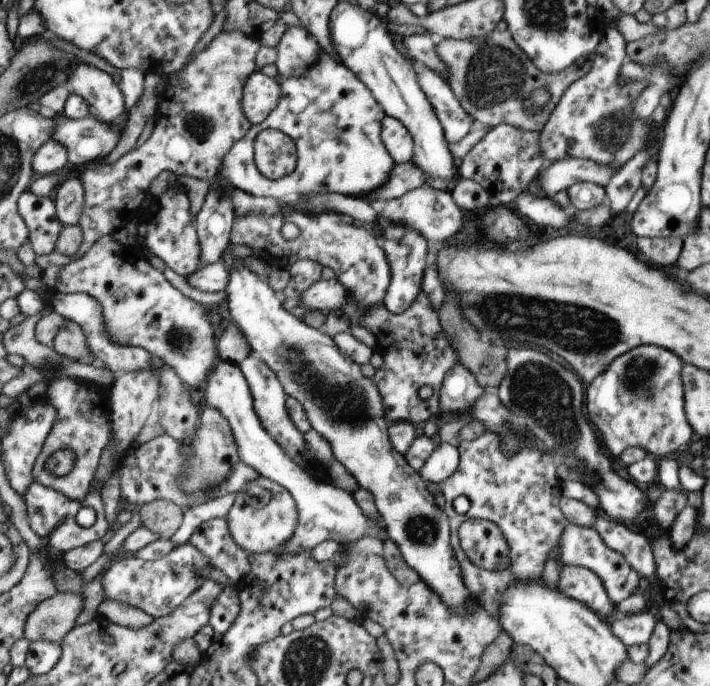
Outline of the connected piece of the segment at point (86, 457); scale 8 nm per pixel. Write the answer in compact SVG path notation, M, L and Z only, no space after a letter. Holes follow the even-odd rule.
M27 364L24 366L23 374L20 377L5 384L4 394L15 399L25 399L42 388L43 394L57 408L57 421L41 454L39 454L39 458L37 458L34 468L35 482L40 482L47 488L53 488L53 490L65 494L69 500L83 503L91 491L91 482L93 482L95 472L101 464L101 456L103 456L105 448L109 446L111 436L114 433L110 390L104 386L97 387L89 380L74 379L70 376L61 376L61 378L51 380L49 383L46 373ZM65 448L71 448L75 452L77 462L75 462L73 472L57 478L49 472L48 468L45 468L45 464L57 451L65 450Z

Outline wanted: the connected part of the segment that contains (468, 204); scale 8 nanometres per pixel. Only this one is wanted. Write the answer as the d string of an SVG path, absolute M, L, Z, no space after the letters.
M457 179L457 184L449 190L453 202L465 212L476 212L494 203L490 193L471 179Z

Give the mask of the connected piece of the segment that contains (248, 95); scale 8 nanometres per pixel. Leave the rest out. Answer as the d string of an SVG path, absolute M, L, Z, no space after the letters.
M257 69L244 86L242 110L251 125L263 123L276 108L281 88L277 77L267 78Z

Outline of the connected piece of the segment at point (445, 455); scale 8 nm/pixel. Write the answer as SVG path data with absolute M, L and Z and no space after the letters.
M438 440L435 450L427 457L418 472L425 484L430 482L440 485L456 471L459 462L459 448Z

